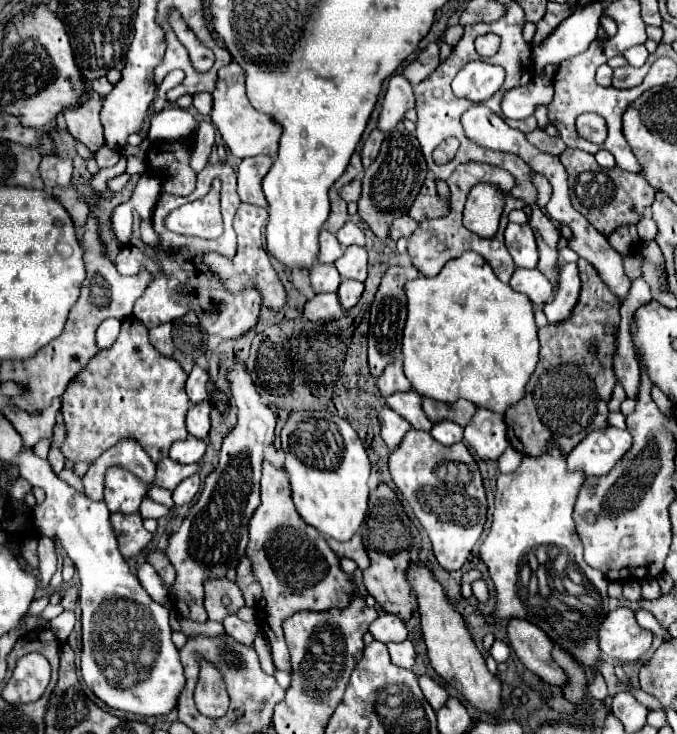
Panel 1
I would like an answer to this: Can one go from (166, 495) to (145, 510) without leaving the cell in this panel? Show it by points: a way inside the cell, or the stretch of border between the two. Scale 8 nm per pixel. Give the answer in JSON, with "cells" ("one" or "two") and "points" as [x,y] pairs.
{"cells":"two","points":[[149,496],[150,498],[152,498],[152,500],[155,500],[156,502],[159,502],[160,504],[167,506],[171,510]]}

